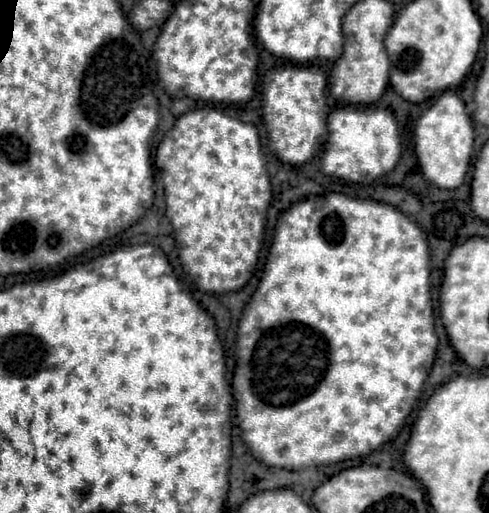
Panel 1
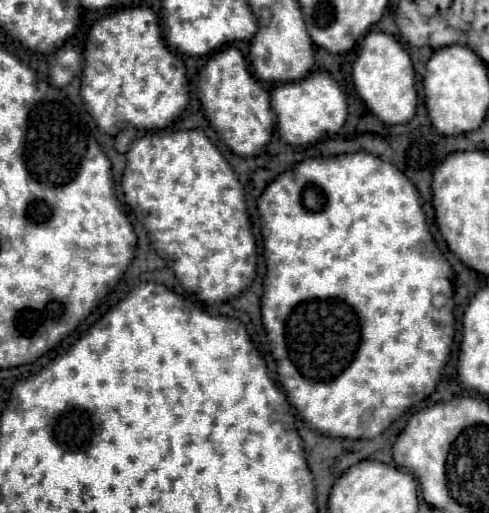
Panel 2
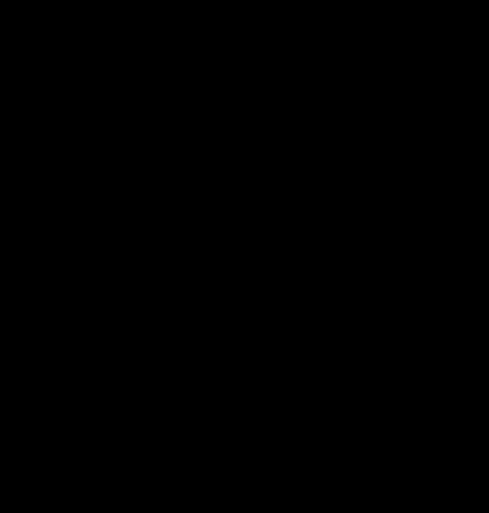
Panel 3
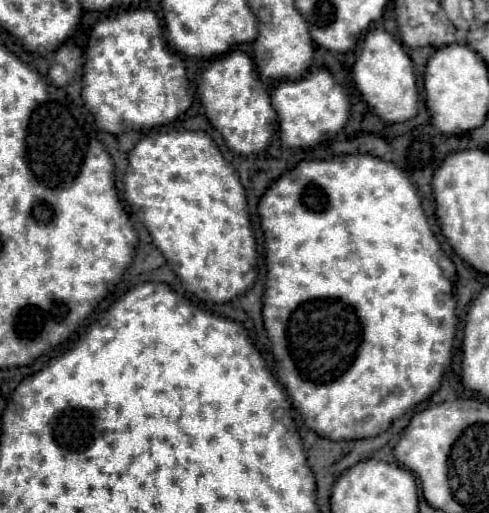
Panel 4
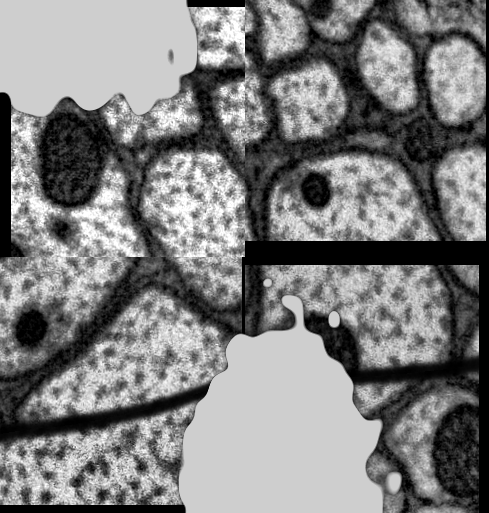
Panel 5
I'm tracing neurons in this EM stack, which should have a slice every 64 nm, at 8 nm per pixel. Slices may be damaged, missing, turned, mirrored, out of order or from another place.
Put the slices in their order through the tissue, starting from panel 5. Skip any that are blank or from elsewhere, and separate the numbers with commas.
5, 1, 4, 2

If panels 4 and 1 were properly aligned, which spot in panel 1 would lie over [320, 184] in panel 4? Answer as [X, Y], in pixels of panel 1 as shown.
[341, 217]

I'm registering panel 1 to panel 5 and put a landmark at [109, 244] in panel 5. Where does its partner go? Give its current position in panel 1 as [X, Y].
[118, 173]

